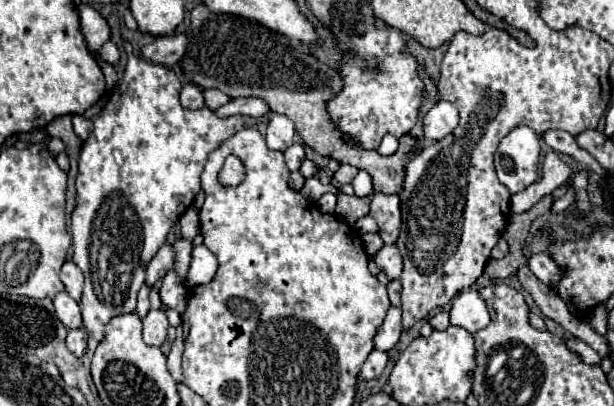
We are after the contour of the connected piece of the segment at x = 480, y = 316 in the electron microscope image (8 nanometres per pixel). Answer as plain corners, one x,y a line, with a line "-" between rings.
467,289
459,293
457,299
453,301
449,315
451,315
451,325
463,327
469,333
477,333
489,323
487,307
475,289

